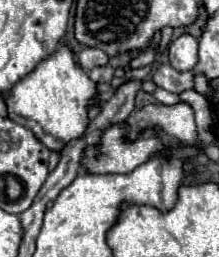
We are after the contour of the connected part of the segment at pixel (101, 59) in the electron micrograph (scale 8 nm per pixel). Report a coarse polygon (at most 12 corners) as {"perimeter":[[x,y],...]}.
{"perimeter":[[83,49],[79,65],[89,71],[107,65],[109,57],[101,49]]}

